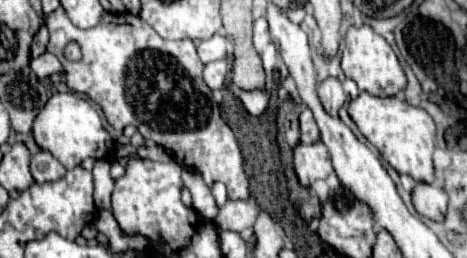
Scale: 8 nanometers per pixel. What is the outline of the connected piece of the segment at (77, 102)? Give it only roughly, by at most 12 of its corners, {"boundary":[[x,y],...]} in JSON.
{"boundary":[[56,93],[32,127],[66,169],[114,141],[94,105]]}

